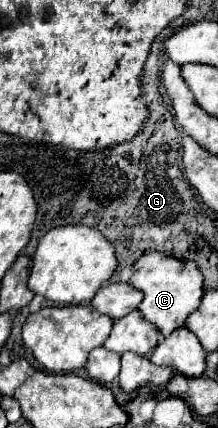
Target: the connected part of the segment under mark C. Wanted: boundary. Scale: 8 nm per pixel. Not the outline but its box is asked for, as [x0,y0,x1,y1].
[130,253,202,337]

